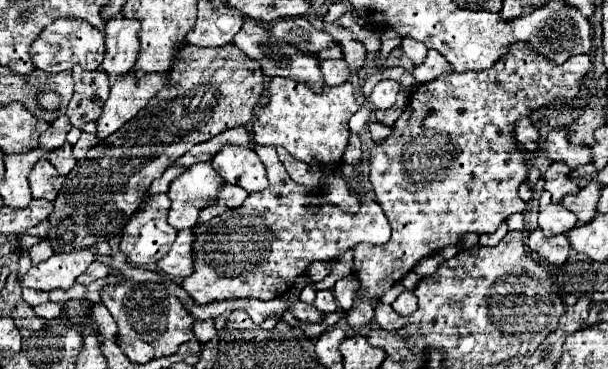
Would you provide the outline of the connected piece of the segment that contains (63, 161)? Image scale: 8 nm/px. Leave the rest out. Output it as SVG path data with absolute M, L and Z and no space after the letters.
M64 143L62 147L58 149L52 149L48 153L48 161L58 169L60 175L68 175L68 171L76 165L76 159L72 157L72 147L70 143Z

